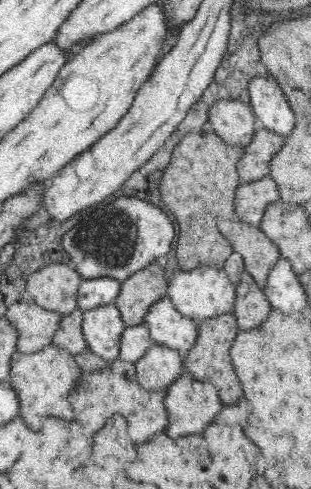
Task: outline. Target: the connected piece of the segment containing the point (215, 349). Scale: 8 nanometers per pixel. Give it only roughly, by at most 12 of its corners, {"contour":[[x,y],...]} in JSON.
{"contour":[[237,319],[197,321],[188,371],[212,383],[240,383],[232,358]]}

